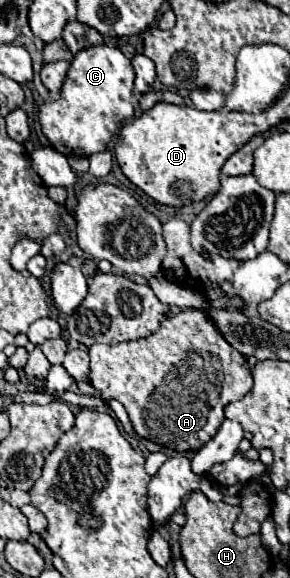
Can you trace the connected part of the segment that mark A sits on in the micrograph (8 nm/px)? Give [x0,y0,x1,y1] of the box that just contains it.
[90,308,252,452]

